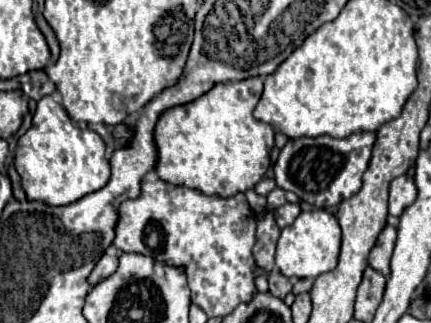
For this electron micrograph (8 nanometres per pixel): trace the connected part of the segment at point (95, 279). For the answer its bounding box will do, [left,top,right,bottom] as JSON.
[88,252,118,286]

